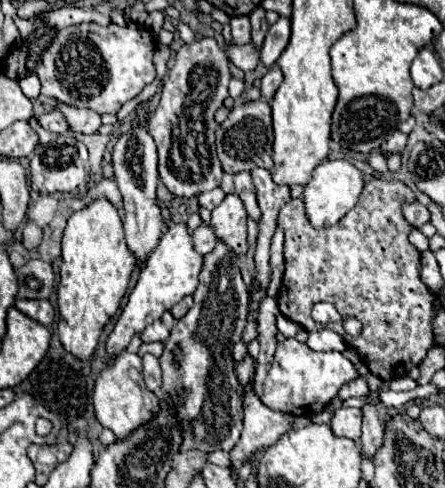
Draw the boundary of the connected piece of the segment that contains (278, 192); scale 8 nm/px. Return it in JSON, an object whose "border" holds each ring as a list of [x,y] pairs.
{"border":[[[253,169],[253,183],[257,187],[257,201],[261,207],[261,221],[259,221],[259,237],[257,237],[257,281],[267,289],[269,285],[269,245],[275,231],[275,221],[279,209],[291,201],[291,189],[287,185],[277,185],[271,179],[267,169]]]}

